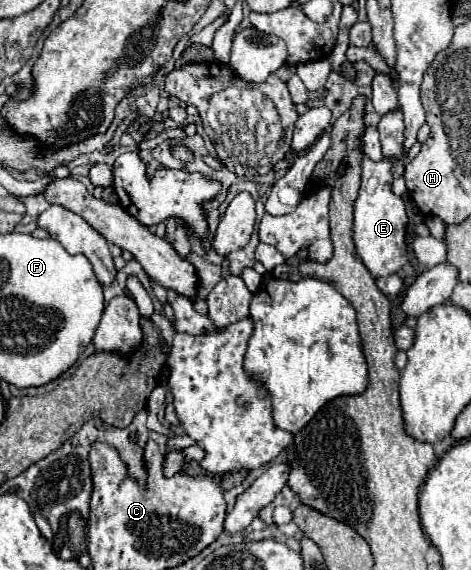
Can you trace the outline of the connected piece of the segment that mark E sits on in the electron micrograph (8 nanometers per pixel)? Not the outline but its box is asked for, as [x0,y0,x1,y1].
[353,156,409,278]

